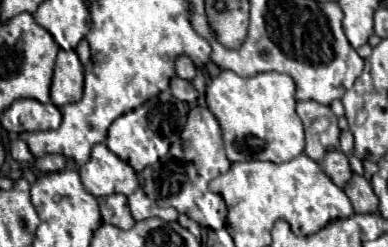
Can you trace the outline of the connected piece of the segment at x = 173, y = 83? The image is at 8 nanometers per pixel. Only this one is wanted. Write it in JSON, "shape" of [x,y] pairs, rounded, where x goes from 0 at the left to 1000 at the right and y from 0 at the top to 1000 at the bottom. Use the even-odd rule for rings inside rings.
{"shape":[[[448,308],[448,316],[438,324],[438,372],[443,372],[459,405],[485,413],[485,421],[500,421],[505,397],[510,397],[505,356],[500,356],[485,324],[469,324],[469,316],[459,316],[459,308]]]}

